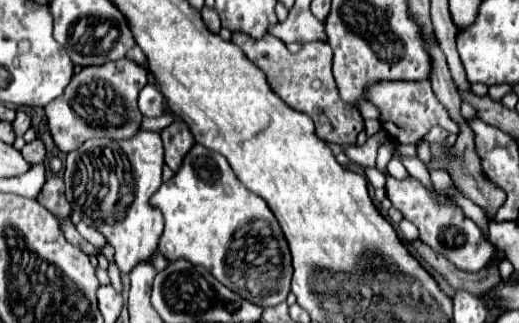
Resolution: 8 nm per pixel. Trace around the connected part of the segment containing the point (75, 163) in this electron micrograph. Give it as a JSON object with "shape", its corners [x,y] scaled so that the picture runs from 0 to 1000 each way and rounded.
{"shape":[[[264,409],[249,433],[210,433],[210,427],[179,427],[168,433],[156,458],[129,477],[125,495],[125,607],[137,632],[137,644],[156,669],[156,681],[183,712],[191,712],[206,749],[222,774],[222,811],[229,824],[233,854],[249,848],[268,811],[291,805],[291,793],[303,780],[306,731],[314,718],[314,669],[306,650],[299,650],[287,632],[287,613],[306,588],[310,576],[310,520],[314,520],[314,440],[303,409]]]}

